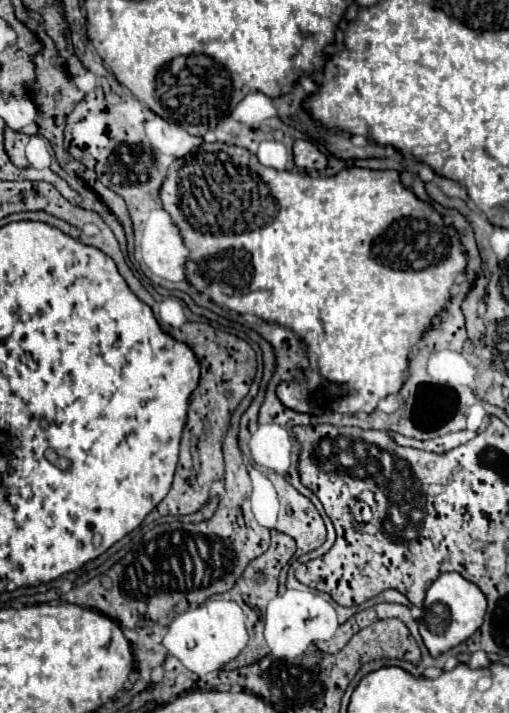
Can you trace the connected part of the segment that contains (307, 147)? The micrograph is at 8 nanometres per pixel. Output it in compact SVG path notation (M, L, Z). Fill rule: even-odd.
M298 140L294 144L294 162L302 170L326 170L328 168L328 158L322 154L312 142L308 140Z

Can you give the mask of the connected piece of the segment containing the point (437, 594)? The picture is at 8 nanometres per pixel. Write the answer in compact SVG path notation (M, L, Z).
M450 572L450 574L442 574L436 582L432 582L432 586L426 592L422 610L424 610L424 614L418 620L420 636L422 636L430 656L438 658L440 654L444 654L450 648L468 640L482 626L482 620L486 614L486 596L482 594L482 590L476 584L464 580L456 572Z

